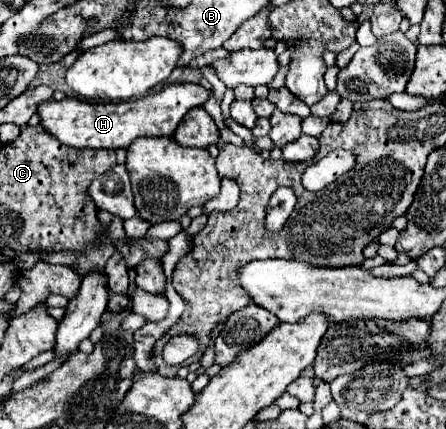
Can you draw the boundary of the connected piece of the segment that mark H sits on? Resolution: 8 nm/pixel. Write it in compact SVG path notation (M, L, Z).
M167 84L157 94L109 104L91 104L79 98L47 100L37 108L41 126L61 144L73 148L129 148L141 136L173 136L181 118L195 106L203 106L209 92L199 84Z

